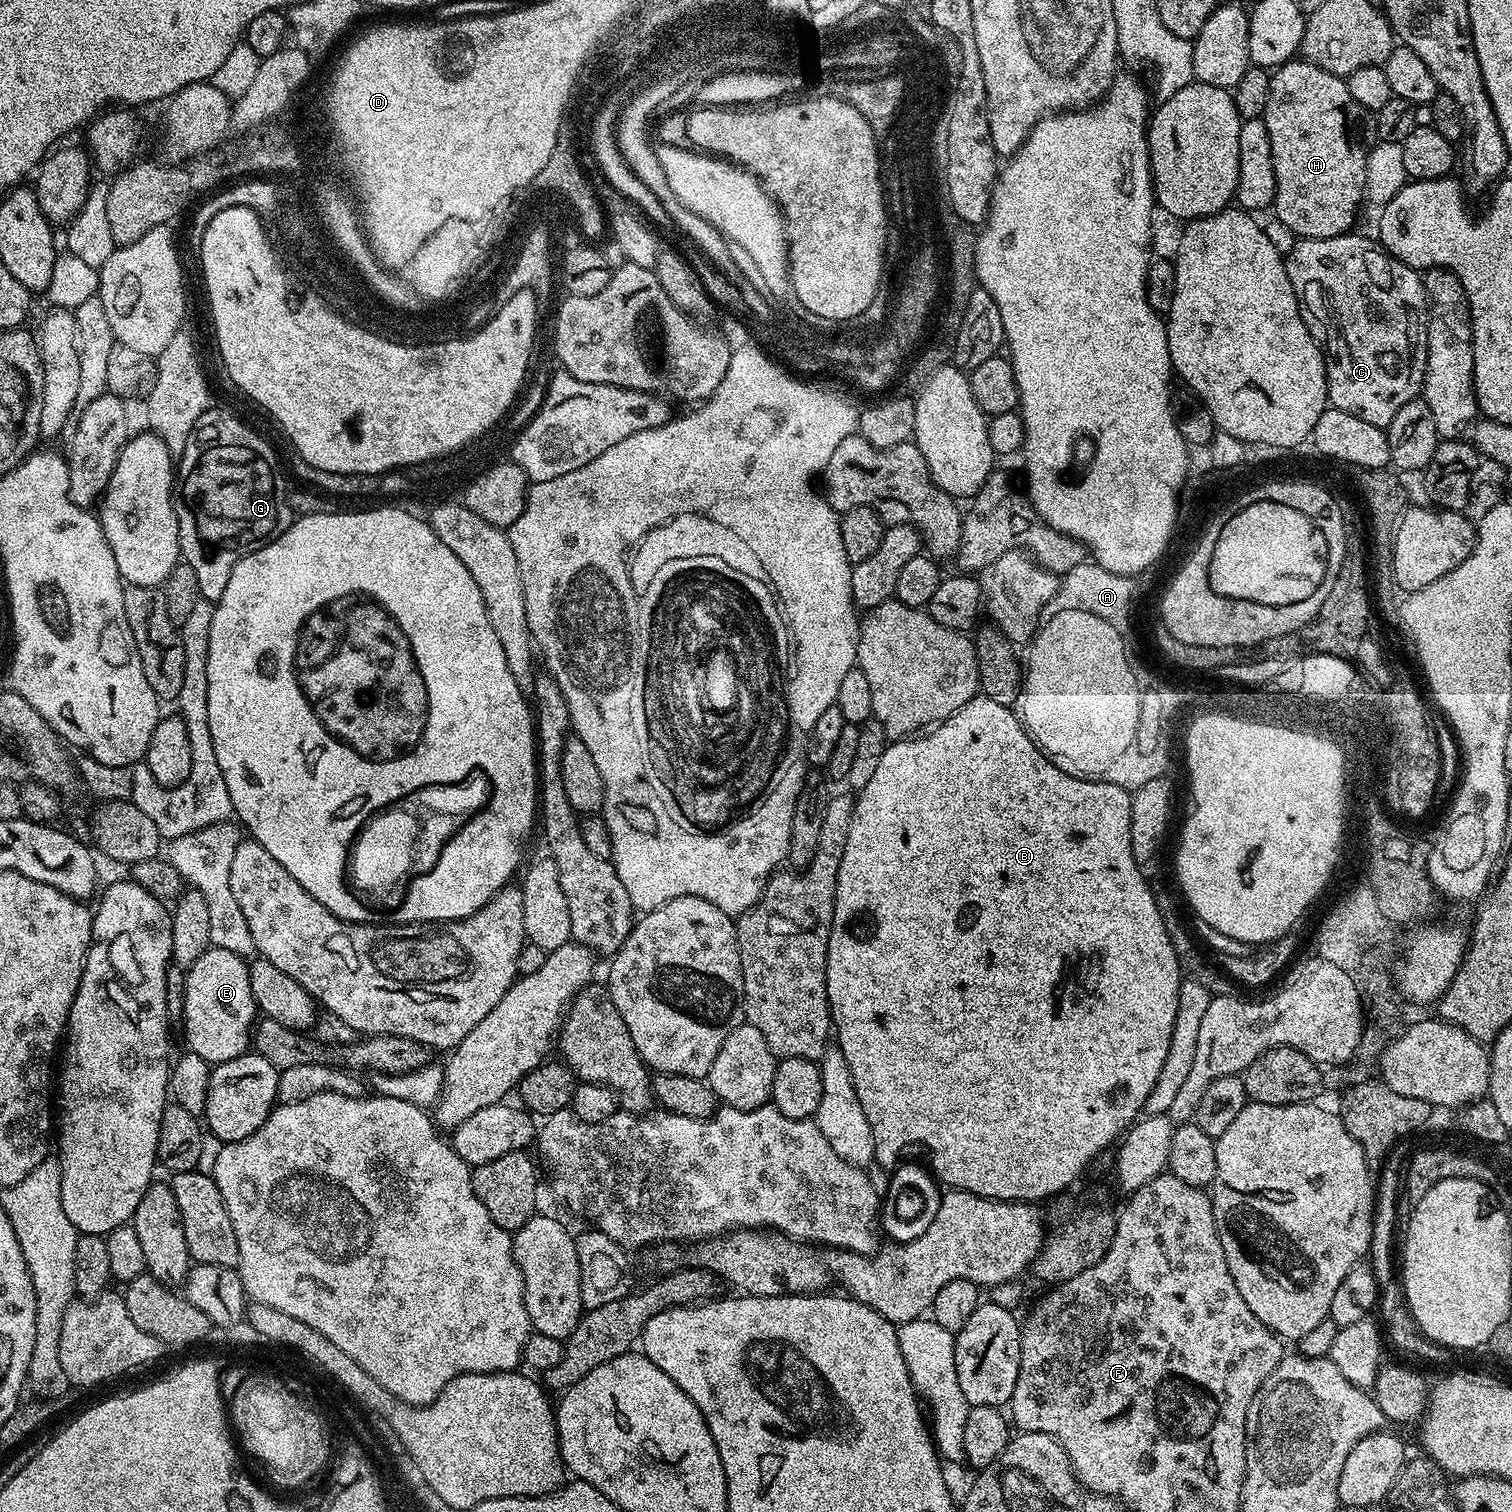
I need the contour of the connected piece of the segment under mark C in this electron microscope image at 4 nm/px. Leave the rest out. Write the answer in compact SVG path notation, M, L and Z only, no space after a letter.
M1345 234L1334 238L1303 238L1295 241L1289 252L1286 252L1284 265L1286 274L1290 278L1290 286L1294 286L1294 294L1300 303L1302 322L1306 322L1306 330L1316 339L1321 352L1324 353L1324 365L1326 366L1326 386L1328 387L1328 403L1333 408L1342 410L1346 414L1354 414L1354 418L1362 418L1362 422L1370 422L1370 426L1378 426L1385 430L1394 422L1394 414L1406 406L1406 402L1417 399L1421 395L1424 382L1424 359L1428 349L1428 329L1426 327L1426 313L1430 307L1428 295L1424 293L1424 282L1421 273L1417 269L1406 266L1398 258L1394 258L1375 239L1368 236L1352 236Z

